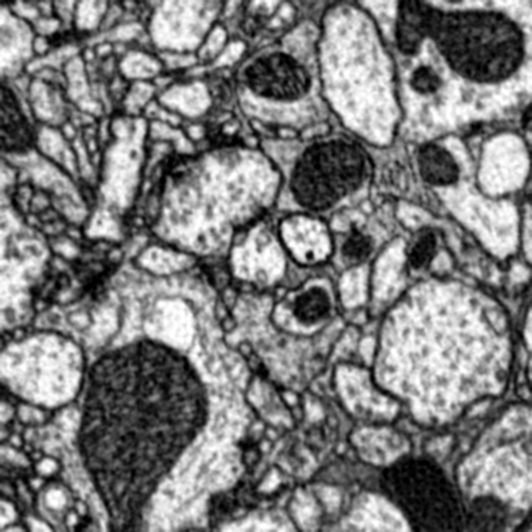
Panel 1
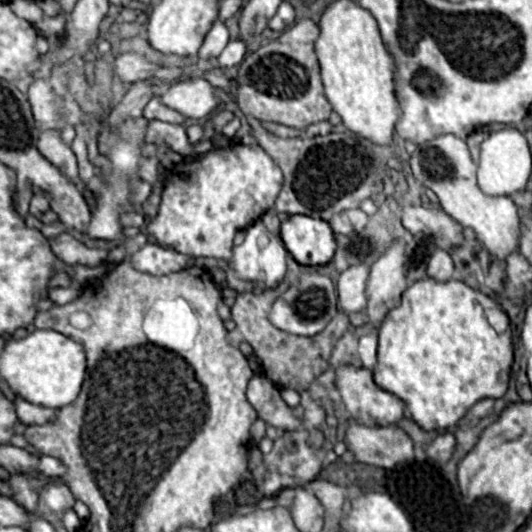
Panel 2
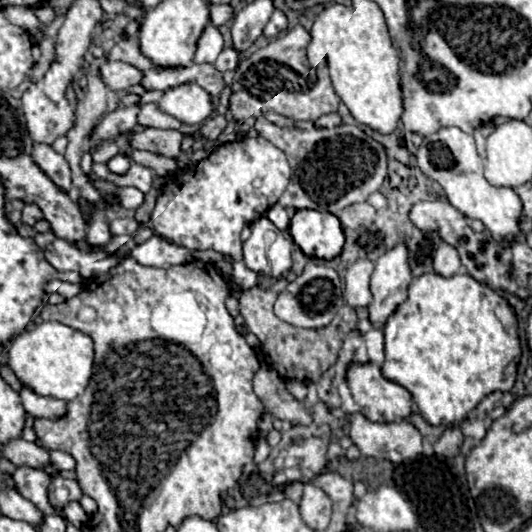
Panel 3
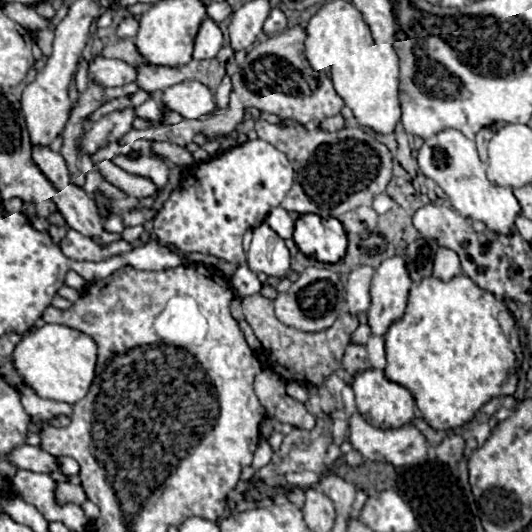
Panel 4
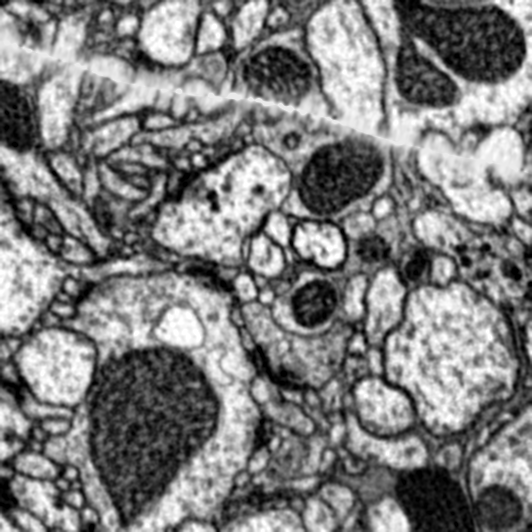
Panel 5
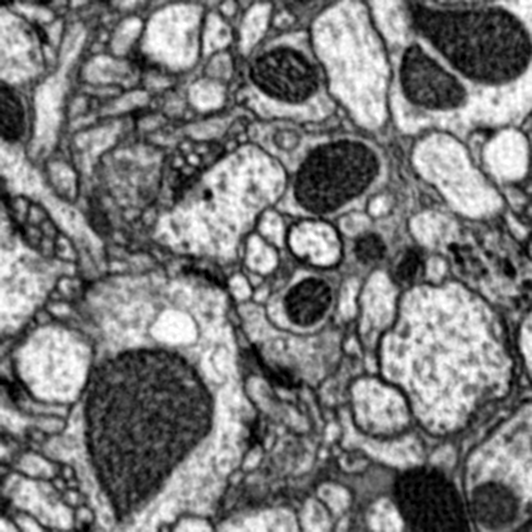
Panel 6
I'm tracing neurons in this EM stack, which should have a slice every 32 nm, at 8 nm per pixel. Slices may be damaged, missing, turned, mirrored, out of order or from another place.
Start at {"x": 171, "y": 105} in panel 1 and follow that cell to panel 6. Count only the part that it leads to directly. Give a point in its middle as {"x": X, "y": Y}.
{"x": 208, "y": 96}

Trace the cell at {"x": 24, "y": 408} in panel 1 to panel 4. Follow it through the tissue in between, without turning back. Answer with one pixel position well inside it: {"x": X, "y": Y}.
{"x": 41, "y": 409}

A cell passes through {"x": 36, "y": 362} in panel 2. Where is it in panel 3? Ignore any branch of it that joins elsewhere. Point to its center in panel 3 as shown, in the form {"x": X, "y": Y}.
{"x": 54, "y": 360}

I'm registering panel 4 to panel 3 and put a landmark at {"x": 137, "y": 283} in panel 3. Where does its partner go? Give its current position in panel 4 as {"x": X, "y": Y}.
{"x": 138, "y": 287}

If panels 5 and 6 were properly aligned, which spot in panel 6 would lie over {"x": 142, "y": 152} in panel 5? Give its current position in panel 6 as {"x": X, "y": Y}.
{"x": 137, "y": 150}

